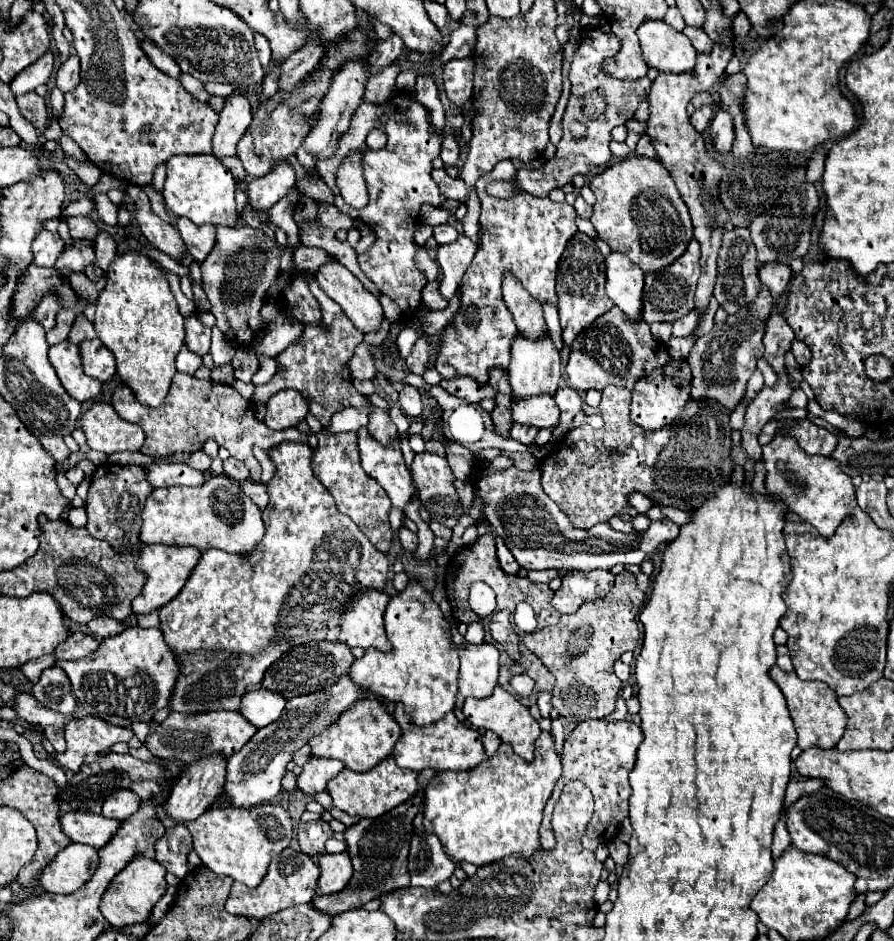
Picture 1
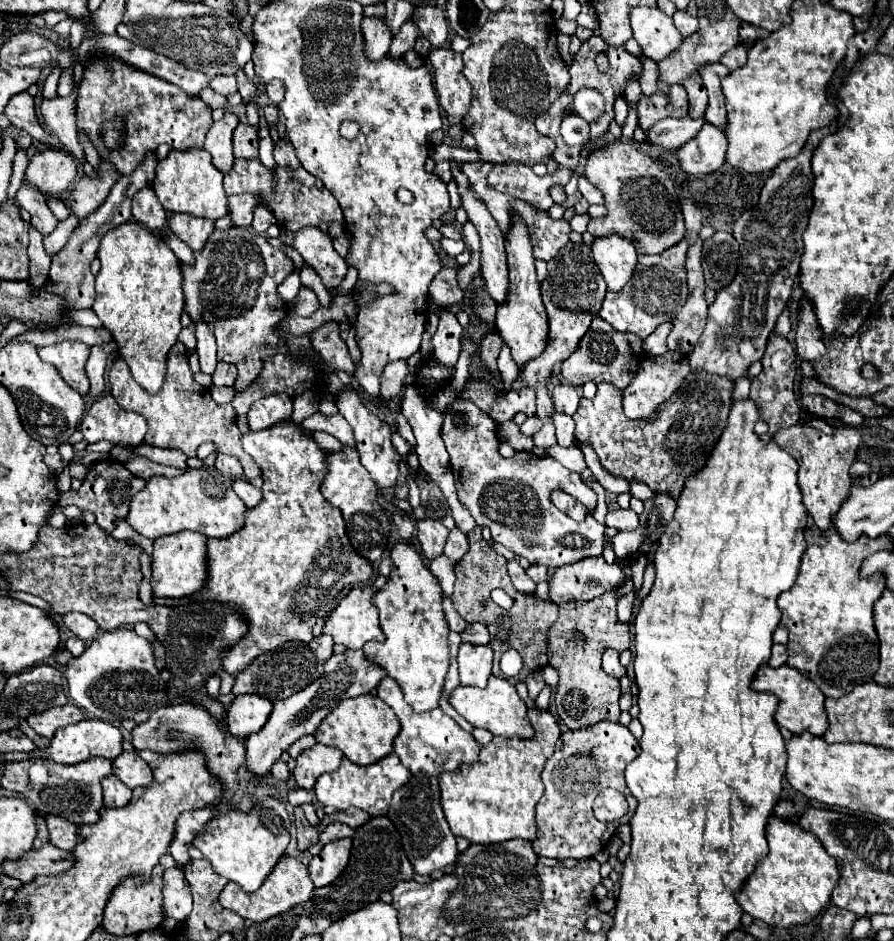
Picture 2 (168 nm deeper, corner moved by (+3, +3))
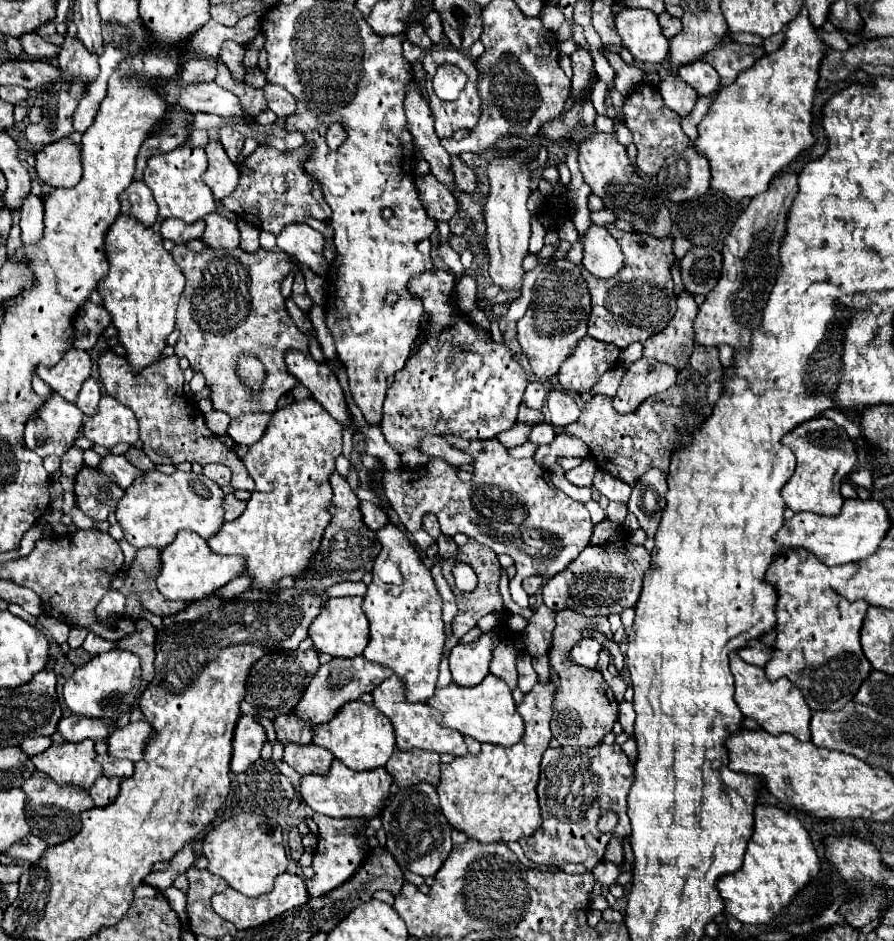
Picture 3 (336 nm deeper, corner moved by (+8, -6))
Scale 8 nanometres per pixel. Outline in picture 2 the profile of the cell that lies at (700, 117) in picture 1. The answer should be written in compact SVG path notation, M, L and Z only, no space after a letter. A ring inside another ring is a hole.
M690 76L690 78L686 78L684 88L686 88L688 100L690 100L690 112L688 112L688 116L702 118L704 110L706 110L706 104L708 104L708 96L706 96L704 84L696 76Z

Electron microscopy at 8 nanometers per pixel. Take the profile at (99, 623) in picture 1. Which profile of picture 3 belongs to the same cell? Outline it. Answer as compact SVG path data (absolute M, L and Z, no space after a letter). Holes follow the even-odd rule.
M39 615L39 621L41 625L49 631L49 635L61 645L61 643L67 643L69 639L69 625L63 623L63 621L57 621L53 617L45 617L45 615Z

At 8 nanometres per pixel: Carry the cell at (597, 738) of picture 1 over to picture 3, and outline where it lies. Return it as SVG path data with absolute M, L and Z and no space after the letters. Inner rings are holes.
M601 743L597 747L561 747L561 745L549 747L541 761L541 779L537 785L543 823L533 837L527 837L527 841L519 841L525 857L535 865L561 867L565 863L581 863L591 871L603 859L605 847L613 837L631 835L631 823L627 817L627 791L631 783L633 783L633 765L617 743L613 745ZM603 811L615 811L619 815L619 825L611 833L601 833L597 829L597 819Z

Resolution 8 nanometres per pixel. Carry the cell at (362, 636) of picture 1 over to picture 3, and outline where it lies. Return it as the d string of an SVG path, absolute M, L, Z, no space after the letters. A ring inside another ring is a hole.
M339 597L329 599L317 619L309 627L309 637L313 645L321 653L329 653L333 657L357 657L369 645L369 621L361 609L363 597Z

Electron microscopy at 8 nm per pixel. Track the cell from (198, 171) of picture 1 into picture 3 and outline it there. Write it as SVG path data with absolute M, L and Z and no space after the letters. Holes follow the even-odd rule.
M179 147L175 151L165 153L165 155L155 155L147 161L143 181L153 191L161 219L177 217L177 219L183 219L185 223L195 223L215 211L213 193L201 179L205 169L207 169L205 151L203 149L189 149L189 147Z

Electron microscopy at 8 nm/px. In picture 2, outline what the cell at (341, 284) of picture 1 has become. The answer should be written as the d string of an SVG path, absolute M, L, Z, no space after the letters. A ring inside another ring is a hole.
M302 228L302 232L296 232L294 248L316 270L326 288L336 288L344 280L348 266L332 248L332 238L320 228Z

